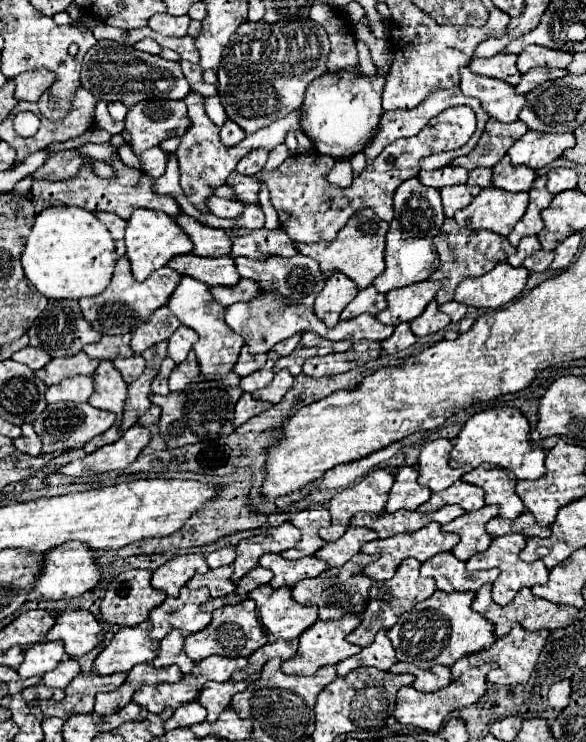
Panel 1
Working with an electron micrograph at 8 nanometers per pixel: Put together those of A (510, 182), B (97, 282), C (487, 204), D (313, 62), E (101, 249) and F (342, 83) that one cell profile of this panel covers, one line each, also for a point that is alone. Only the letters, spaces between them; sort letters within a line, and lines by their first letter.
A
B E
C
D
F

